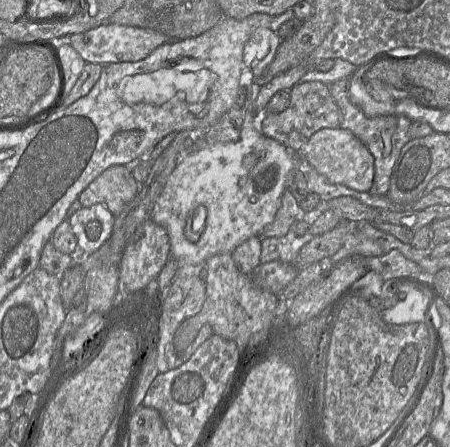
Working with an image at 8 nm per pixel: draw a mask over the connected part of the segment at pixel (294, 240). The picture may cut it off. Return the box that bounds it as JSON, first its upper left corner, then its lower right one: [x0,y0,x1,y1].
[260,230,314,264]

